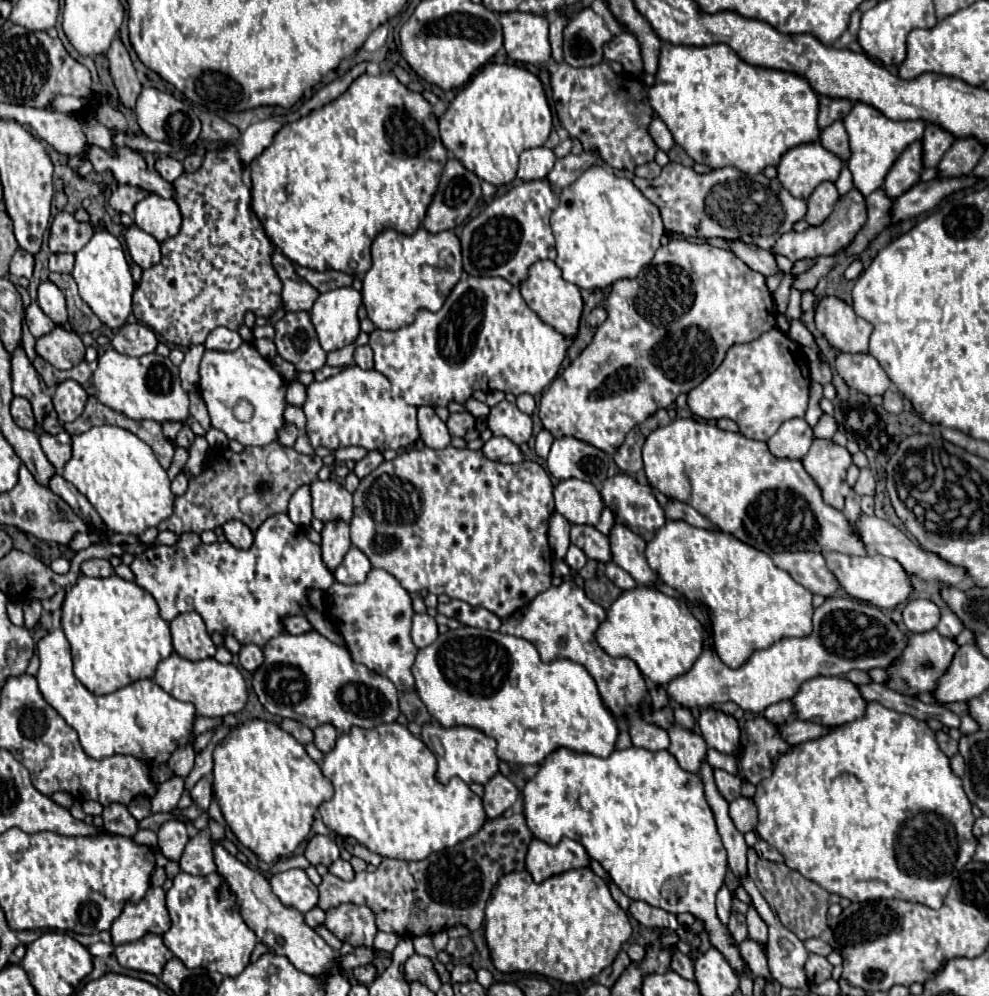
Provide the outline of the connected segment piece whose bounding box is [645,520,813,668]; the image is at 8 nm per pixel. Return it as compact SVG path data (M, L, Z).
M667 520L667 524L659 528L655 538L647 544L645 556L649 566L657 568L663 584L679 590L691 604L703 606L707 610L713 626L715 652L729 668L741 668L741 664L745 664L745 660L749 660L753 652L769 648L781 638L801 638L809 636L811 632L813 594L807 588L799 586L789 576L789 572L777 568L765 552L743 544L731 534L693 528L681 520Z

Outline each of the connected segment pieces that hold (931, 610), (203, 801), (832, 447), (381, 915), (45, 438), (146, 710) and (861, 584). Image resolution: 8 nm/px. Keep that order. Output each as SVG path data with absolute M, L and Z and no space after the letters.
M911 600L903 608L903 624L909 632L933 630L939 622L939 608L931 600Z
M203 776L203 778L193 786L191 798L193 798L193 802L195 802L199 808L203 808L203 810L209 808L211 798L213 798L213 784L211 784L211 780L209 780L207 776Z
M813 440L811 450L803 458L803 466L813 482L819 486L825 504L843 510L845 494L851 486L845 480L847 468L851 464L851 454L847 448L833 444L831 440Z
M523 814L489 820L471 838L453 848L433 852L421 862L405 862L383 858L375 872L359 872L353 880L343 882L333 874L325 874L319 886L321 910L329 910L343 902L365 904L377 914L377 926L383 932L397 932L403 938L419 934L435 934L455 924L477 930L485 918L485 902L503 874L525 870L525 852L533 834L525 828Z
M47 432L41 434L41 448L49 462L57 468L57 472L63 472L65 462L71 458L71 436L67 432L61 432L57 436L51 436Z
M61 628L51 630L37 642L37 654L41 666L35 678L43 698L71 728L75 728L83 750L91 758L99 760L113 754L131 754L145 762L153 762L163 756L163 762L167 762L177 746L193 742L189 734L195 720L195 706L175 700L149 678L137 680L105 696L89 692L73 674L71 648Z
M827 552L827 566L829 570L837 576L839 584L845 588L845 592L857 600L869 602L877 608L895 608L903 602L909 600L913 592L913 584L909 574L897 560L881 556L881 554L867 554L867 556L853 556L853 554L843 554L843 552Z

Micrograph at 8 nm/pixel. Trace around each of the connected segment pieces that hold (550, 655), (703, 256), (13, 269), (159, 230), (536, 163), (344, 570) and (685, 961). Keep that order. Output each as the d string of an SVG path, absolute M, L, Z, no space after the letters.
M567 580L561 586L551 586L549 590L541 592L525 608L505 618L499 632L529 640L537 648L543 662L573 660L575 664L581 664L595 678L607 708L617 716L621 716L623 712L631 714L637 704L647 696L647 686L633 660L613 658L595 642L593 634L603 620L605 610L599 604L591 602L575 582Z
M671 240L657 250L651 264L639 276L617 280L603 306L607 308L607 320L597 326L593 342L581 356L551 382L547 394L543 392L539 418L553 438L573 436L607 454L617 452L625 434L635 424L661 408L669 408L681 392L687 394L697 388L719 368L733 344L757 340L775 326L773 296L759 272L753 272L733 252L687 240Z
M17 250L15 254L13 254L13 260L11 260L11 264L9 264L9 274L13 274L13 276L25 276L25 278L31 278L31 274L33 274L33 256L29 254L29 252L25 252L25 250Z
M151 194L135 206L135 224L161 244L167 238L177 236L181 228L181 212L175 200Z
M539 146L539 148L529 148L519 156L519 172L517 176L521 180L541 180L545 178L555 164L555 154L553 150Z
M351 548L341 566L335 570L335 580L341 584L361 584L369 572L369 558L359 548Z
M677 946L671 948L673 956L671 956L671 970L677 972L681 978L687 978L687 980L693 980L693 960L683 954Z

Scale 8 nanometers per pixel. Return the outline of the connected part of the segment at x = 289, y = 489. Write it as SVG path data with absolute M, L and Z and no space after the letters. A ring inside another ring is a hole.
M273 442L267 446L255 446L255 448L245 446L243 452L233 452L231 448L227 448L219 456L211 458L201 474L189 476L187 492L175 500L175 510L173 510L171 518L163 520L159 524L159 530L173 530L175 534L181 534L181 532L201 534L205 530L223 526L227 520L235 518L235 520L245 522L255 532L261 526L261 522L267 520L269 516L287 512L287 504L289 504L289 498L293 496L293 492L299 486L317 480L317 472L321 470L323 460L317 454L303 456L303 454L295 452L293 448L283 448L289 456L289 468L283 470L281 474L273 474L267 468L267 456L271 450L277 450L277 448L281 448L279 442ZM247 494L257 494L261 498L261 502L265 504L265 508L259 514L243 514L239 510L241 498Z

